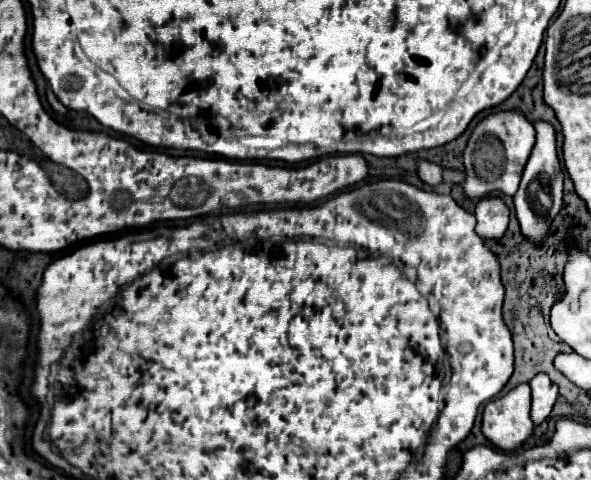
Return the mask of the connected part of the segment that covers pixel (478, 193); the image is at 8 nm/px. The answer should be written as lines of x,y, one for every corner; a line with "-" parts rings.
492,111
482,119
470,135
464,149
464,193
470,199
482,199
488,195
508,195
512,197
518,189
524,165
536,143
534,125
526,121
520,111

